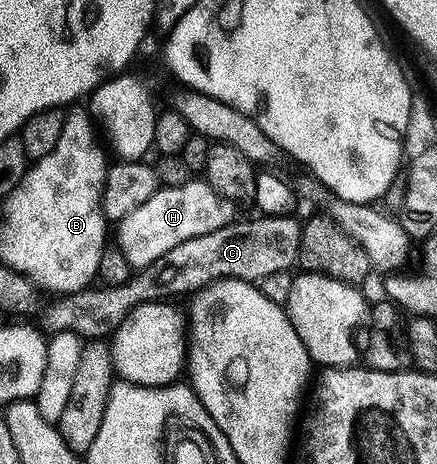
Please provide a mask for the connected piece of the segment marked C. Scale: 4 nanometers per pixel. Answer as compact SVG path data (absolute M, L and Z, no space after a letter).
M293 214L257 218L246 219L243 223L226 223L215 231L214 228L207 229L203 235L176 245L176 249L168 249L168 253L164 253L152 267L143 267L131 274L122 285L91 285L84 291L63 294L55 298L58 299L55 303L47 302L41 308L37 326L50 335L72 331L86 341L106 339L113 336L128 313L141 303L166 301L174 297L170 295L186 297L222 279L239 279L258 285L264 277L272 277L272 273L290 271L298 261L302 223L294 220Z

